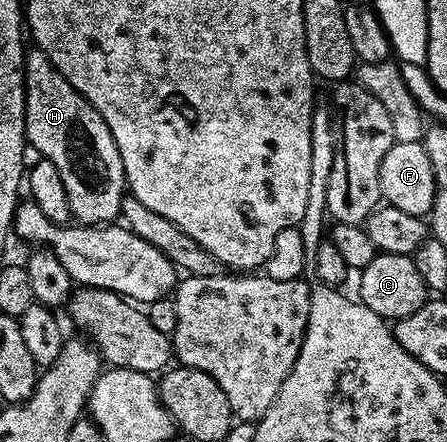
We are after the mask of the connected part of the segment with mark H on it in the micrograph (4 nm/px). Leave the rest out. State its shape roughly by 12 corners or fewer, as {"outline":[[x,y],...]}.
{"outline":[[26,51],[26,141],[83,226],[121,215],[120,148],[90,101]]}

